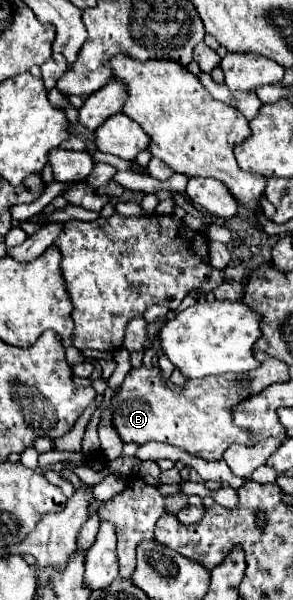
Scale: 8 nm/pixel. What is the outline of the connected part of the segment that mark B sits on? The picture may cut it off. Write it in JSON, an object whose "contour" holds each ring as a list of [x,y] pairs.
{"contour":[[[142,365],[126,375],[114,399],[112,417],[124,443],[144,445],[146,441],[160,441],[176,445],[204,461],[216,461],[222,459],[232,443],[248,445],[248,433],[232,425],[232,409],[250,395],[246,373],[188,379],[182,387],[174,387],[162,381],[158,367],[148,369]]]}

